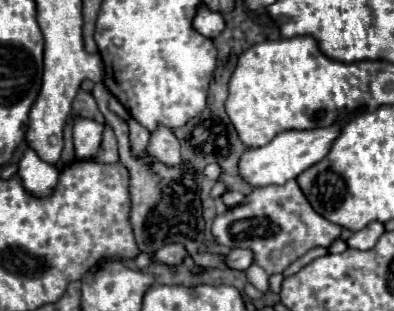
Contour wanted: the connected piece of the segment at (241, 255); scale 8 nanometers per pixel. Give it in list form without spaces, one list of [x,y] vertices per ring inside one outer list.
[[[234,248],[234,250],[226,256],[226,262],[228,262],[228,266],[234,268],[234,270],[248,270],[248,266],[254,262],[254,256],[252,256],[252,250]]]

